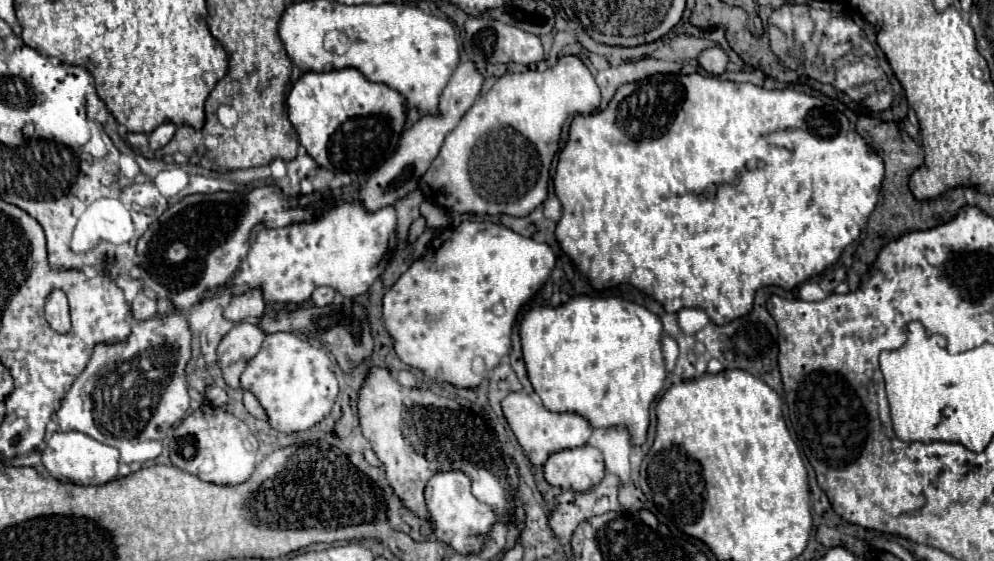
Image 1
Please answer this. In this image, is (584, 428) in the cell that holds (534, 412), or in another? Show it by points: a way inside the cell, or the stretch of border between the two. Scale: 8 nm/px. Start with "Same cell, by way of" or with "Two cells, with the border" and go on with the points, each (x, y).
Same cell, by way of (558, 434)

